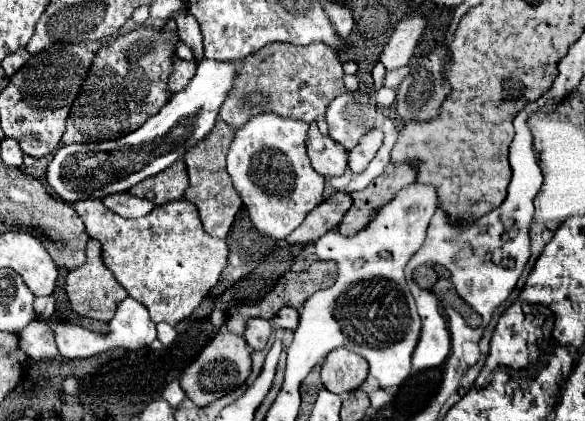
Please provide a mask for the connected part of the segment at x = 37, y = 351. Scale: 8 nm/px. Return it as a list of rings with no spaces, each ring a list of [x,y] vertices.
[[[38,319],[24,327],[20,333],[20,345],[32,359],[54,359],[58,355],[58,347],[54,341],[54,333],[46,323],[40,323]]]

